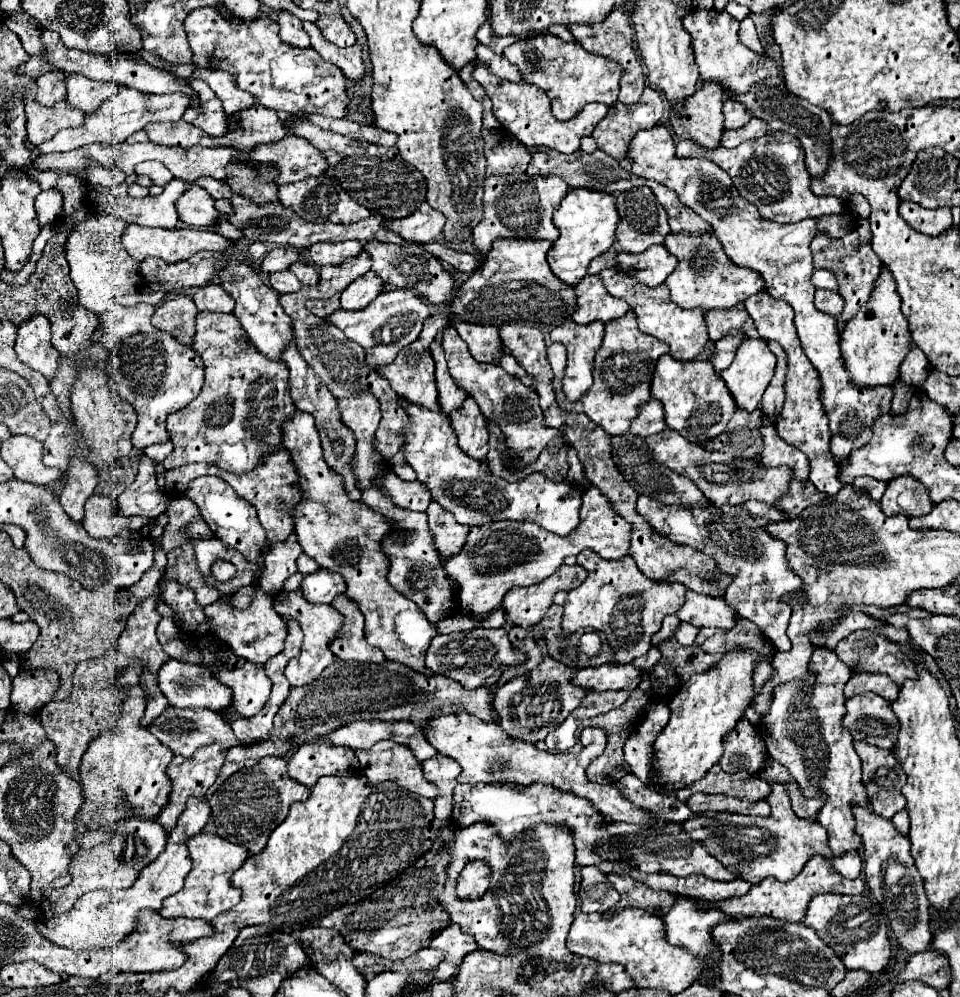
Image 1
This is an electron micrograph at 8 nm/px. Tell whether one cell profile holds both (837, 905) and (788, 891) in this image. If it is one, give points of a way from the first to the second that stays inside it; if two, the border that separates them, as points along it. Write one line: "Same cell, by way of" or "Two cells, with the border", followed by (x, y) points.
Two cells, with the border (801, 922), (806, 915), (810, 900), (814, 896), (818, 896), (818, 894), (856, 895), (867, 892)

